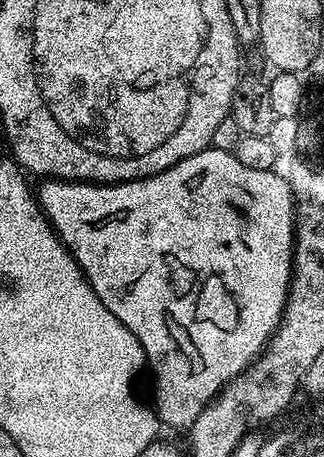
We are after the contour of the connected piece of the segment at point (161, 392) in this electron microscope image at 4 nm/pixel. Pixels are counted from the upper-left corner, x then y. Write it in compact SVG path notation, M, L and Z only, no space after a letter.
M211 147L204 152L194 154L190 158L186 158L182 162L178 162L174 166L170 166L170 170L162 170L153 176L147 176L141 180L131 180L130 182L122 182L121 184L82 184L78 180L54 180L45 179L41 188L38 188L38 199L40 208L44 211L48 221L51 222L53 230L60 235L60 241L64 243L69 254L78 262L78 266L84 272L84 277L90 282L90 286L94 290L94 294L98 294L98 298L102 298L102 306L106 306L106 310L110 310L110 314L114 314L114 318L118 318L118 322L122 322L122 326L126 326L126 330L130 330L130 334L134 334L134 338L138 338L138 342L144 351L144 359L146 361L147 371L152 371L152 396L156 399L154 403L154 411L157 421L161 425L169 424L172 428L181 428L187 430L191 428L192 423L198 418L198 414L202 414L202 410L206 410L206 406L211 404L217 396L223 392L224 388L238 374L242 374L242 370L246 370L257 356L263 352L264 347L268 345L268 339L276 331L276 327L280 325L280 319L284 313L284 304L288 300L288 285L292 283L292 250L294 247L294 237L296 234L296 199L292 196L292 187L289 186L287 179L283 175L279 176L279 171L273 170L250 170L250 166L242 166L242 162L238 162L238 158L231 152L223 152L217 148Z

